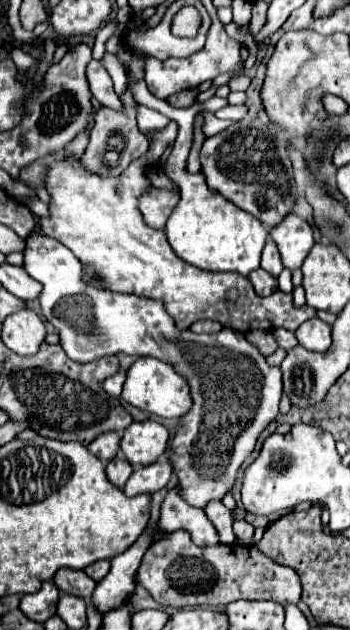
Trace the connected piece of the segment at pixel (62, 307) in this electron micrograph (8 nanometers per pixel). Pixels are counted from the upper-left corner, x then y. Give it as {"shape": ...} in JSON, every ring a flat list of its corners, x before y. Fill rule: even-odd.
{"shape":[[38,231,26,237,24,249,24,269,26,273,42,283,40,309,48,323,52,323,60,333,60,343,64,351,78,363,90,363,98,357,106,355,138,355,138,357,154,357,166,361,176,367,178,375,186,377,192,395,192,407,186,415,182,415,174,427,174,437,170,439,170,461,174,463,174,471,178,477,178,489,190,505,198,509,206,509,210,501,222,501,226,493,232,491,234,481,242,463,250,457,256,447,260,433,278,417,278,405,282,399,282,371,266,361,266,355,260,353,256,345,252,345,246,335,236,333,230,327,222,327,218,333,192,333,180,331,174,325,174,319,166,313,162,301,154,301,148,297,138,297,130,293,112,293,104,289,96,289,94,285,82,283,82,265,78,257,66,245,56,239,44,237]]}

